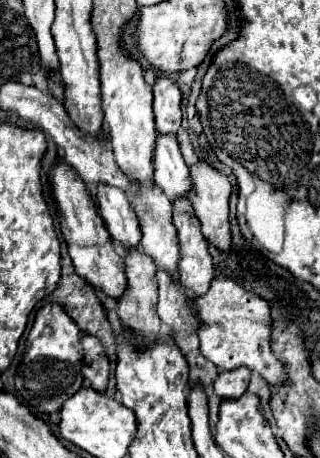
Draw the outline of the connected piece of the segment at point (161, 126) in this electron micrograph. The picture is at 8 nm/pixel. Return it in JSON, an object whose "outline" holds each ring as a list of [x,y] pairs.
{"outline":[[[157,78],[153,86],[155,124],[161,134],[177,134],[181,126],[181,90],[171,78]]]}

